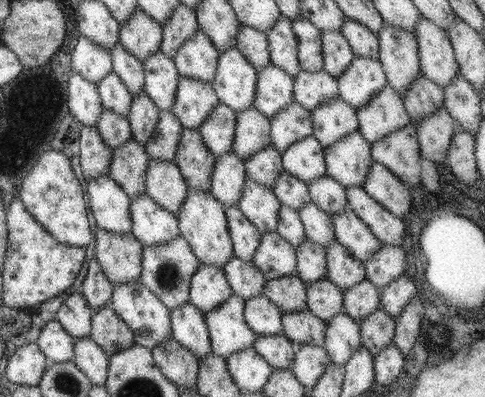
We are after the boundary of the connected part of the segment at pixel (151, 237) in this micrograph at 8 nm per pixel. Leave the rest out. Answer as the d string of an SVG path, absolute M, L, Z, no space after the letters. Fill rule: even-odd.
M146 192L132 197L130 218L132 233L142 246L164 244L180 235L177 216L156 203Z

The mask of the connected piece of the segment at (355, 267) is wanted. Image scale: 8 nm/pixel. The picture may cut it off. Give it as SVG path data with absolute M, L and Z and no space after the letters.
M332 241L326 252L327 278L336 283L340 289L346 290L366 277L365 264L338 241Z

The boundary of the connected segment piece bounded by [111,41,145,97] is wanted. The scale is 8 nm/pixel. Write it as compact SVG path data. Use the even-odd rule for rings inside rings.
M118 41L111 52L113 71L120 77L120 80L128 87L133 97L136 97L140 91L144 91L145 70L143 62L136 56L128 52L128 49L122 47Z

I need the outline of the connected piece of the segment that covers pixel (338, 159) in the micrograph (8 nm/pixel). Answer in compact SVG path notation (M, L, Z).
M359 129L328 145L325 150L327 174L346 188L364 186L374 162L370 145Z

